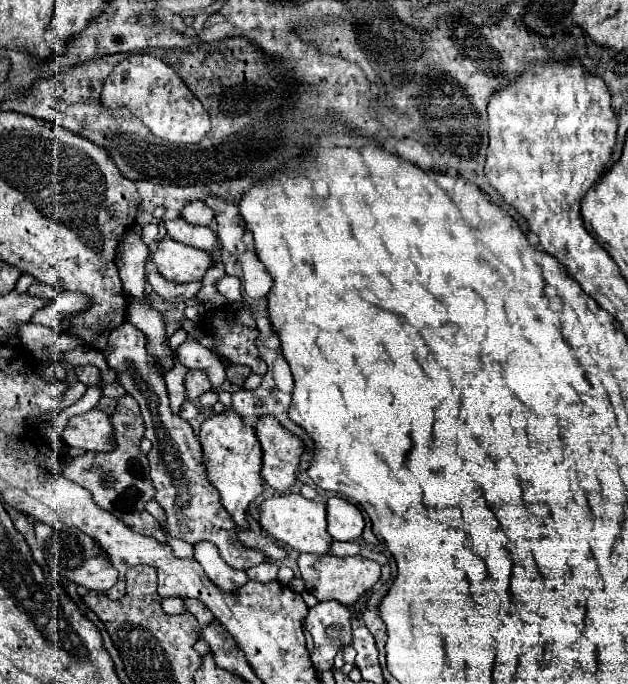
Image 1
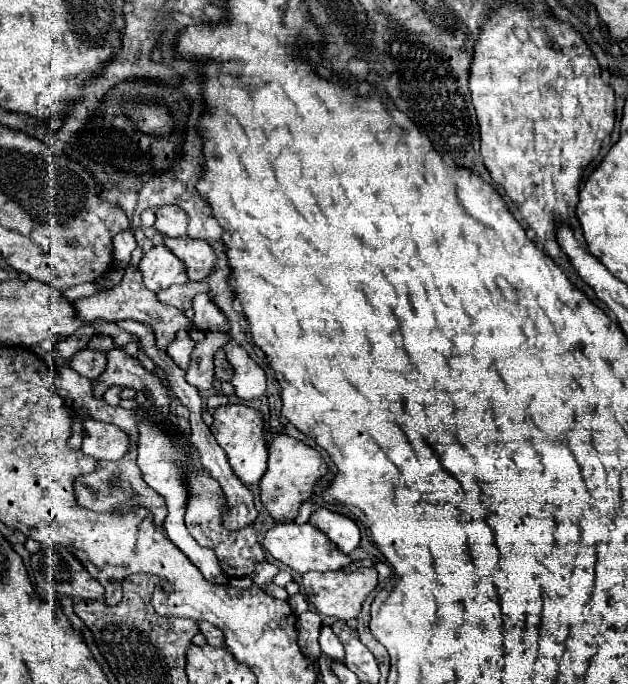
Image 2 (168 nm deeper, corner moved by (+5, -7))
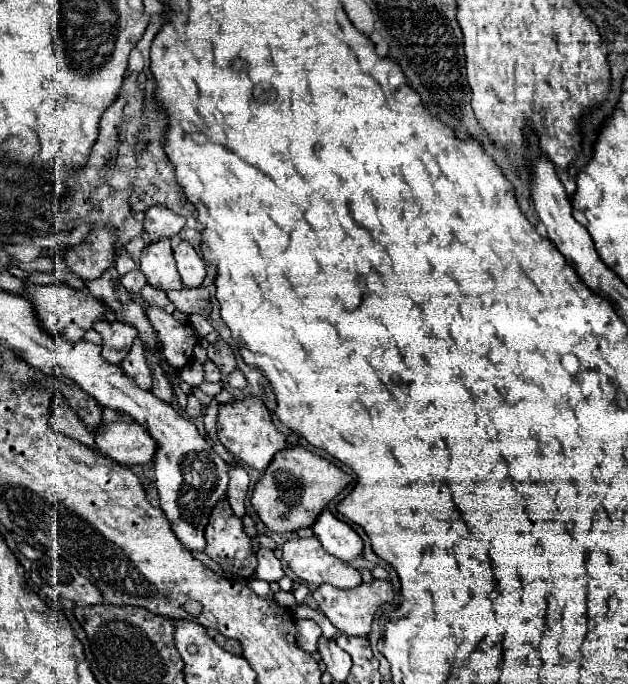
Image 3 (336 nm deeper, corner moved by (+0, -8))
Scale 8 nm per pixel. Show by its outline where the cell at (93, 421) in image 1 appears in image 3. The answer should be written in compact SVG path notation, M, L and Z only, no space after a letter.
M109 423L95 433L97 449L121 465L143 465L153 459L155 441L139 423Z

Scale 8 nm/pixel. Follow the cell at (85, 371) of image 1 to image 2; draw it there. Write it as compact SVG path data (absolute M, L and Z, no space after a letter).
M86 348L70 358L70 368L74 368L78 374L90 380L96 380L106 368L106 352Z

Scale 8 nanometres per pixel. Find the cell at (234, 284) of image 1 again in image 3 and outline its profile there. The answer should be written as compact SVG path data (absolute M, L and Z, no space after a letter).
M201 313L189 315L189 325L195 329L195 333L197 333L199 337L205 337L205 335L209 335L209 333L215 331L215 327L209 323L209 319L207 319L205 315L201 315Z

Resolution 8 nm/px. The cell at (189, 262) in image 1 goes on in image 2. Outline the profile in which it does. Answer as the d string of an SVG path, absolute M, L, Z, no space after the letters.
M164 244L152 246L150 250L146 250L138 268L142 272L144 286L152 292L160 292L174 284L188 282L182 260L178 260Z

